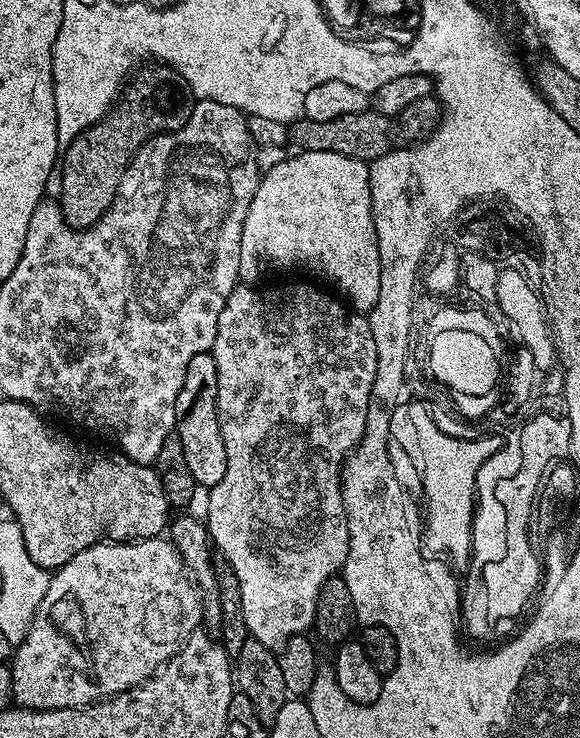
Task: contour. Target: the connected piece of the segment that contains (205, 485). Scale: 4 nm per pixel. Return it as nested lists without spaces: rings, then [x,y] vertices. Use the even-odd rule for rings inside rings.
[[[211,352],[194,354],[186,365],[186,378],[182,382],[182,390],[178,390],[176,399],[176,427],[174,435],[182,442],[182,454],[186,454],[186,466],[190,466],[190,474],[194,474],[194,482],[201,489],[210,490],[222,482],[226,475],[226,442],[222,442],[222,430],[218,422],[218,366]]]

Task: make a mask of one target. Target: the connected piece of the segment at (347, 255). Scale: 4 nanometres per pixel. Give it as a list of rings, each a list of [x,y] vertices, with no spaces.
[[[297,151],[274,169],[263,173],[260,185],[254,190],[254,198],[250,198],[250,210],[246,210],[246,222],[242,226],[241,277],[249,276],[252,279],[249,281],[256,282],[260,272],[272,272],[275,268],[309,268],[312,272],[320,268],[321,274],[336,284],[335,291],[357,313],[371,312],[378,302],[380,251],[372,217],[368,169],[365,161],[346,154]]]

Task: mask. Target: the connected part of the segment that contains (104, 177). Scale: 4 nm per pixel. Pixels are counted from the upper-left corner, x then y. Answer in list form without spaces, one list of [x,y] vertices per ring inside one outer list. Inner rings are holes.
[[[159,62],[151,66],[153,68],[141,67],[135,73],[136,81],[134,76],[107,114],[74,137],[70,147],[63,149],[62,163],[58,168],[58,203],[64,211],[65,222],[72,228],[94,226],[114,202],[122,174],[136,151],[161,132],[176,132],[192,117],[197,99],[186,81],[175,70]],[[168,84],[172,84],[172,88]]]

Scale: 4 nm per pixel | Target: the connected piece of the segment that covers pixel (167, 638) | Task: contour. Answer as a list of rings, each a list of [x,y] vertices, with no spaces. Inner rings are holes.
[[[153,538],[151,540],[135,539],[131,542],[101,542],[82,550],[82,554],[74,554],[70,562],[66,562],[60,568],[51,573],[48,589],[34,614],[34,622],[26,634],[26,638],[15,649],[14,655],[10,661],[12,673],[12,697],[17,705],[34,706],[35,711],[41,712],[49,706],[68,706],[73,703],[76,696],[76,675],[80,672],[80,660],[76,657],[76,651],[83,644],[96,644],[96,700],[106,700],[109,696],[117,696],[120,692],[125,692],[127,688],[132,688],[136,684],[142,683],[159,672],[167,664],[168,659],[188,641],[188,635],[197,631],[204,615],[204,606],[200,599],[200,593],[196,590],[196,585],[192,583],[189,573],[186,571],[186,565],[178,554],[178,550],[173,546],[171,539]]]

